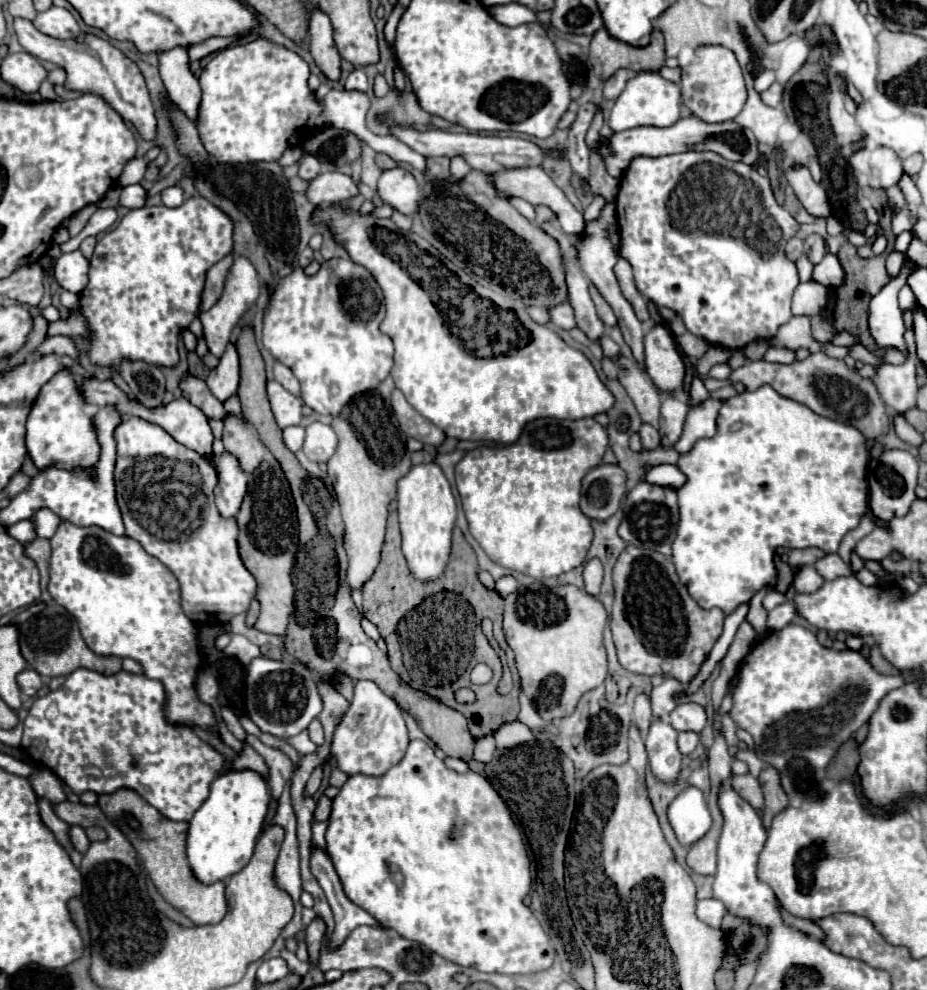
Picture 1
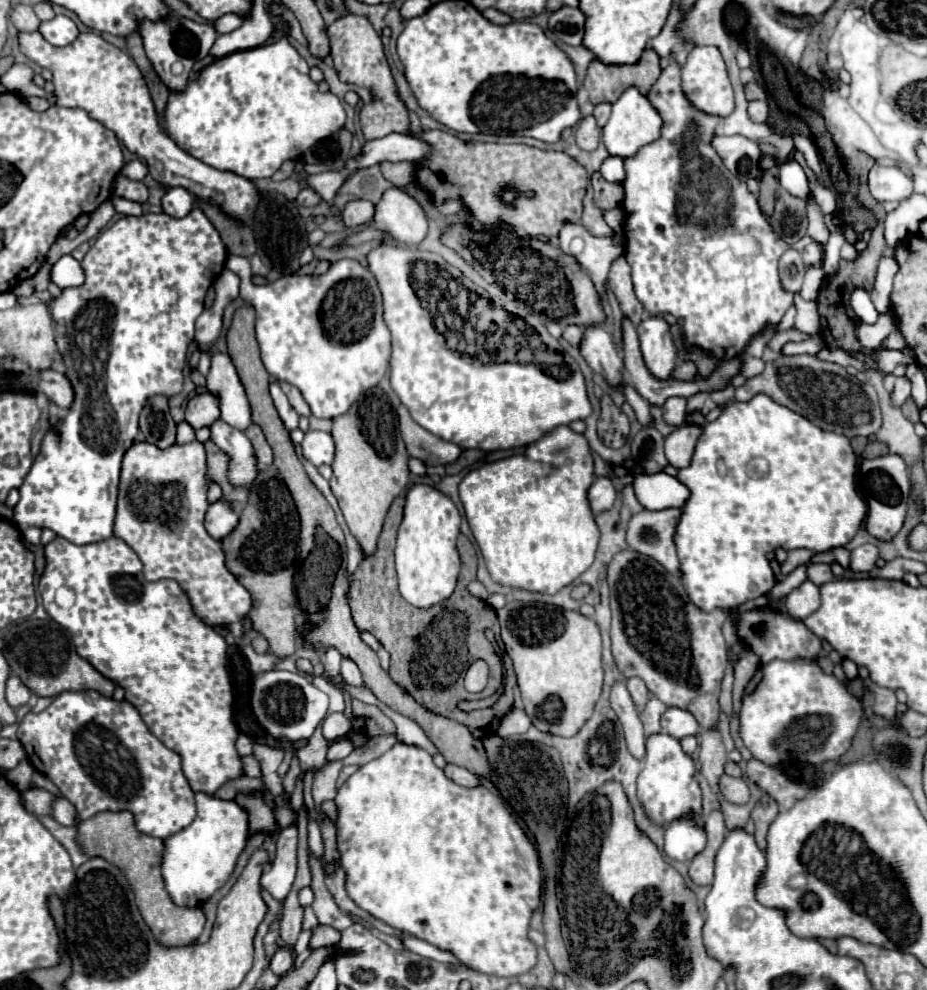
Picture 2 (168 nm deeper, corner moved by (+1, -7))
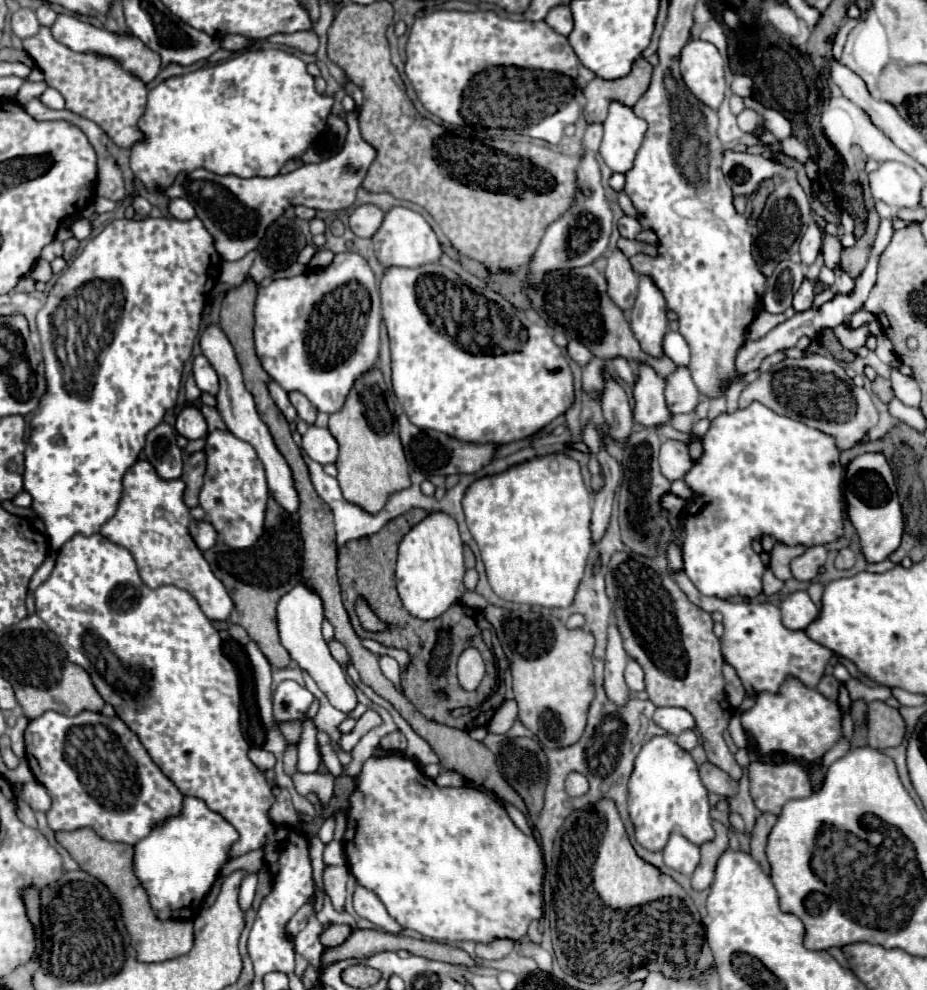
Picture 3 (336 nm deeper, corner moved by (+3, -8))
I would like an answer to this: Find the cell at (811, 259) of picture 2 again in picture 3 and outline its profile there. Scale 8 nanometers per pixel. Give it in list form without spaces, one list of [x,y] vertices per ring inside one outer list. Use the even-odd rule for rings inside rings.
[[[811,222],[803,240],[801,240],[801,250],[799,250],[801,262],[807,266],[813,264],[815,258],[819,256],[819,252],[821,252],[821,230],[815,222]]]

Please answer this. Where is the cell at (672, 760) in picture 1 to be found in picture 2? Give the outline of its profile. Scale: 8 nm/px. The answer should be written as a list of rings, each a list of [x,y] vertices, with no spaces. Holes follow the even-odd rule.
[[[655,733],[647,737],[645,767],[637,779],[637,795],[645,807],[647,817],[657,825],[669,825],[673,819],[687,811],[693,811],[697,821],[701,821],[701,789],[695,781],[695,765],[689,755],[683,753],[679,741],[667,733]]]

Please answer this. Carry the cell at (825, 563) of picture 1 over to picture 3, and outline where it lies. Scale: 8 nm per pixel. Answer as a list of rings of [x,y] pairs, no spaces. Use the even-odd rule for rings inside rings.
[[[807,546],[801,556],[791,560],[793,578],[799,582],[811,582],[817,576],[819,568],[825,564],[825,558],[827,558],[825,546]]]

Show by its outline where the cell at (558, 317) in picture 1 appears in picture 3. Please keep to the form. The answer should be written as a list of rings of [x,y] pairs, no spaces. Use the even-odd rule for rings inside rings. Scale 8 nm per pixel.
[[[571,340],[571,342],[569,342],[569,346],[567,346],[567,354],[569,354],[579,366],[589,364],[591,358],[593,358],[593,354],[591,354],[581,342],[577,342],[577,340]]]

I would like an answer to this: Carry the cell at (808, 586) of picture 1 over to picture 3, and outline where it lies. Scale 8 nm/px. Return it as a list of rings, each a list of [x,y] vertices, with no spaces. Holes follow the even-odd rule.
[[[793,592],[781,602],[783,624],[789,630],[805,630],[817,616],[817,606],[807,592]]]

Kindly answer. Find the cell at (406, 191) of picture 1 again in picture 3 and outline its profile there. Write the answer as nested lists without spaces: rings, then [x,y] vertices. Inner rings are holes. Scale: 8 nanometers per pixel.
[[[397,206],[385,214],[381,228],[373,236],[373,244],[375,244],[375,256],[385,268],[387,266],[419,268],[425,264],[439,262],[439,258],[443,254],[441,242],[439,242],[437,234],[433,232],[433,228],[427,224],[427,220],[419,212],[413,212],[403,206]]]

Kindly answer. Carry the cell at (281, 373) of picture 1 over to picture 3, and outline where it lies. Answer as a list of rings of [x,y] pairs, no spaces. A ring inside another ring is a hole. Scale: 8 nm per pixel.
[[[291,392],[289,398],[291,398],[291,404],[297,408],[299,418],[301,418],[303,422],[307,422],[307,424],[313,424],[315,418],[317,418],[317,410],[313,408],[313,404],[311,404],[301,392]]]

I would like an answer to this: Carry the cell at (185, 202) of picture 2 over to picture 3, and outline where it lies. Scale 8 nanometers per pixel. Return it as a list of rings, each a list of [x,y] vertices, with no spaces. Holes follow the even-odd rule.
[[[175,198],[175,200],[171,200],[171,204],[169,204],[169,212],[171,212],[177,220],[191,220],[191,218],[195,218],[195,210],[193,210],[193,206],[191,206],[187,200],[183,200],[183,198]]]

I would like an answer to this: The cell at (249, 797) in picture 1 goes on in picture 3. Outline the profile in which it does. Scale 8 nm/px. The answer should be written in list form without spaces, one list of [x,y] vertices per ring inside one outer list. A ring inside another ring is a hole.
[[[193,796],[183,798],[179,816],[153,826],[151,834],[133,846],[133,872],[147,892],[155,918],[195,920],[233,842],[237,842],[237,830]]]

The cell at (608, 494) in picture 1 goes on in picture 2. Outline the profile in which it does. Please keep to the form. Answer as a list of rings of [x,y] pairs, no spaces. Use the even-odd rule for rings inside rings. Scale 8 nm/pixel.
[[[597,477],[589,487],[589,505],[595,515],[609,511],[615,503],[615,497],[617,497],[617,489],[609,477]]]

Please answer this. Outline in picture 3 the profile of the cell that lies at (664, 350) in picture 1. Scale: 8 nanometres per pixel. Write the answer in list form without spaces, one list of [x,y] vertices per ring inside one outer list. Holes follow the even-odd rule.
[[[647,274],[639,276],[639,292],[631,308],[631,330],[641,344],[641,350],[655,358],[663,356],[661,342],[667,332],[665,312],[665,298],[653,278]]]

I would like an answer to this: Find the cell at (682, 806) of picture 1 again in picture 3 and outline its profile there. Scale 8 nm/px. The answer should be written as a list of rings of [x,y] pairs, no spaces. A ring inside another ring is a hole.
[[[673,834],[669,844],[663,850],[663,856],[665,856],[665,864],[669,868],[673,868],[673,870],[677,870],[681,874],[691,876],[693,870],[699,864],[699,846],[691,844],[683,836]]]

